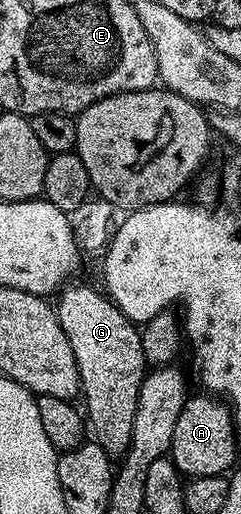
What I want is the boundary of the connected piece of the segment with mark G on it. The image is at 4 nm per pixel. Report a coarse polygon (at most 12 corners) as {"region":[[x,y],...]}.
{"region":[[101,289],[57,295],[93,441],[125,454],[148,373]]}

